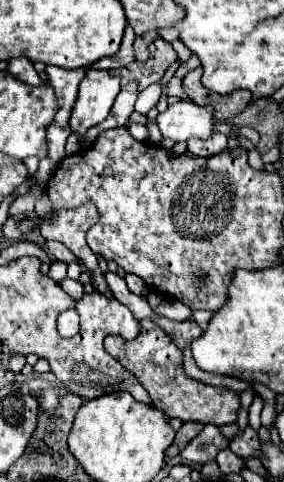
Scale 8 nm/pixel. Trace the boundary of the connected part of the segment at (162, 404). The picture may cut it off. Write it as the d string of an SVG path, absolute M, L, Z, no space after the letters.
M142 320L142 332L136 340L120 340L120 336L106 336L104 348L110 356L114 356L126 370L130 370L134 376L138 376L140 384L150 392L154 408L164 412L168 418L180 418L182 422L202 422L202 424L214 424L224 426L232 424L238 418L240 410L240 398L236 392L228 388L214 388L208 384L200 384L196 380L188 380L182 372L182 360L180 350L172 344L170 336L160 330L150 320Z

